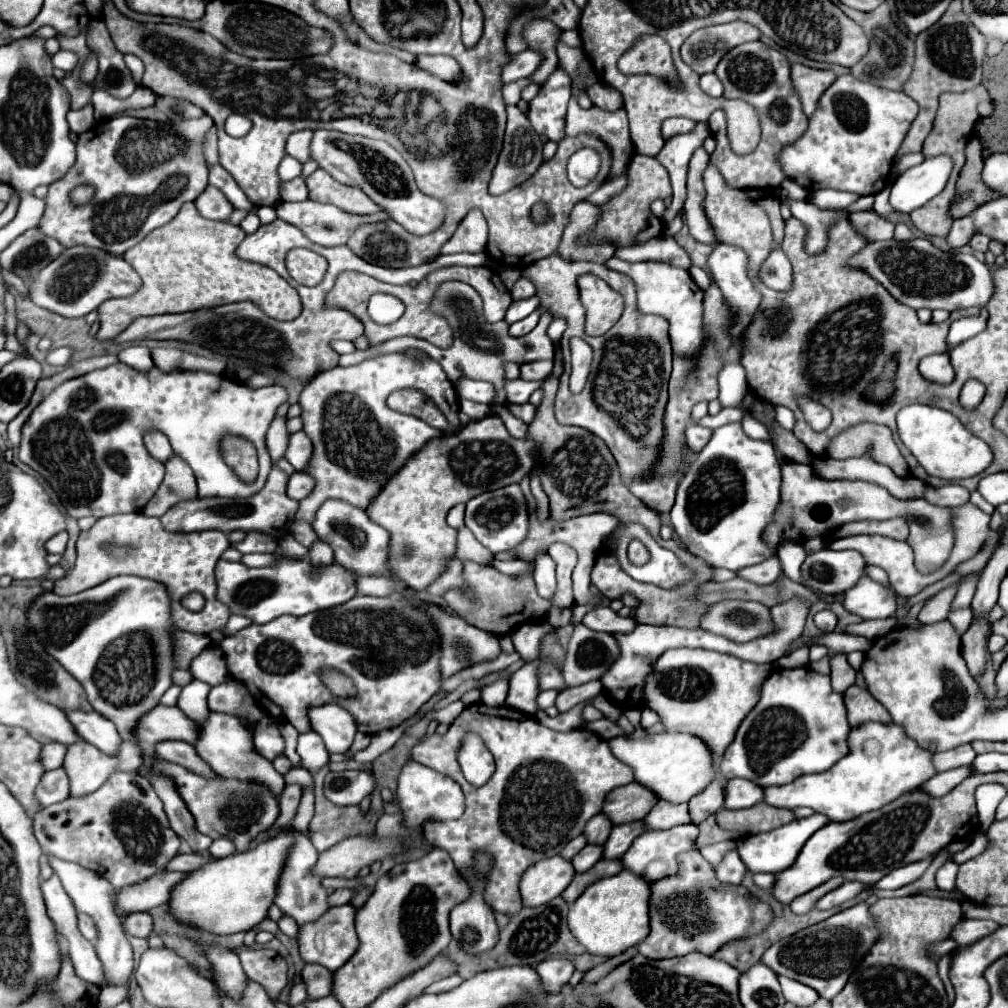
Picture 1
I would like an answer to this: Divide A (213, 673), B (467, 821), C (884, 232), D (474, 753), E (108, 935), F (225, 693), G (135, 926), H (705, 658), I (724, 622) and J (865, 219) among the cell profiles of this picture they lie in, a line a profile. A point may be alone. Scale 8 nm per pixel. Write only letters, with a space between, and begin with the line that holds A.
A
B
C J
D
E
F
G
H
I

